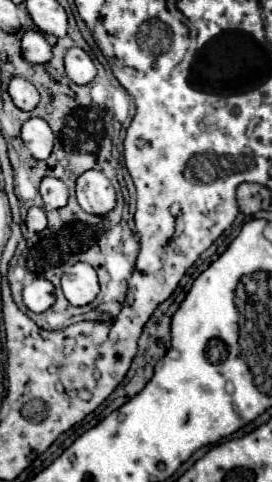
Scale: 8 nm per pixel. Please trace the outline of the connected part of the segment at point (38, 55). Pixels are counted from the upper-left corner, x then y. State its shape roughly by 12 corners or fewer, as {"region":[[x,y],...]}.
{"region":[[27,30],[21,52],[27,62],[51,60],[51,46],[45,36]]}

